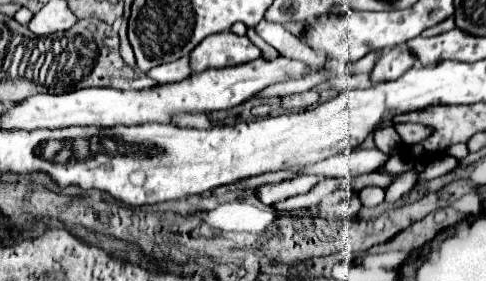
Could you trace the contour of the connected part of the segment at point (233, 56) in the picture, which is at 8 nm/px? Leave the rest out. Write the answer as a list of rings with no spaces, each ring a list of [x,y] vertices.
[[[219,32],[203,40],[203,44],[199,44],[199,48],[195,48],[195,52],[191,52],[189,56],[193,72],[199,74],[209,68],[229,68],[257,60],[261,58],[261,50],[247,36]]]

